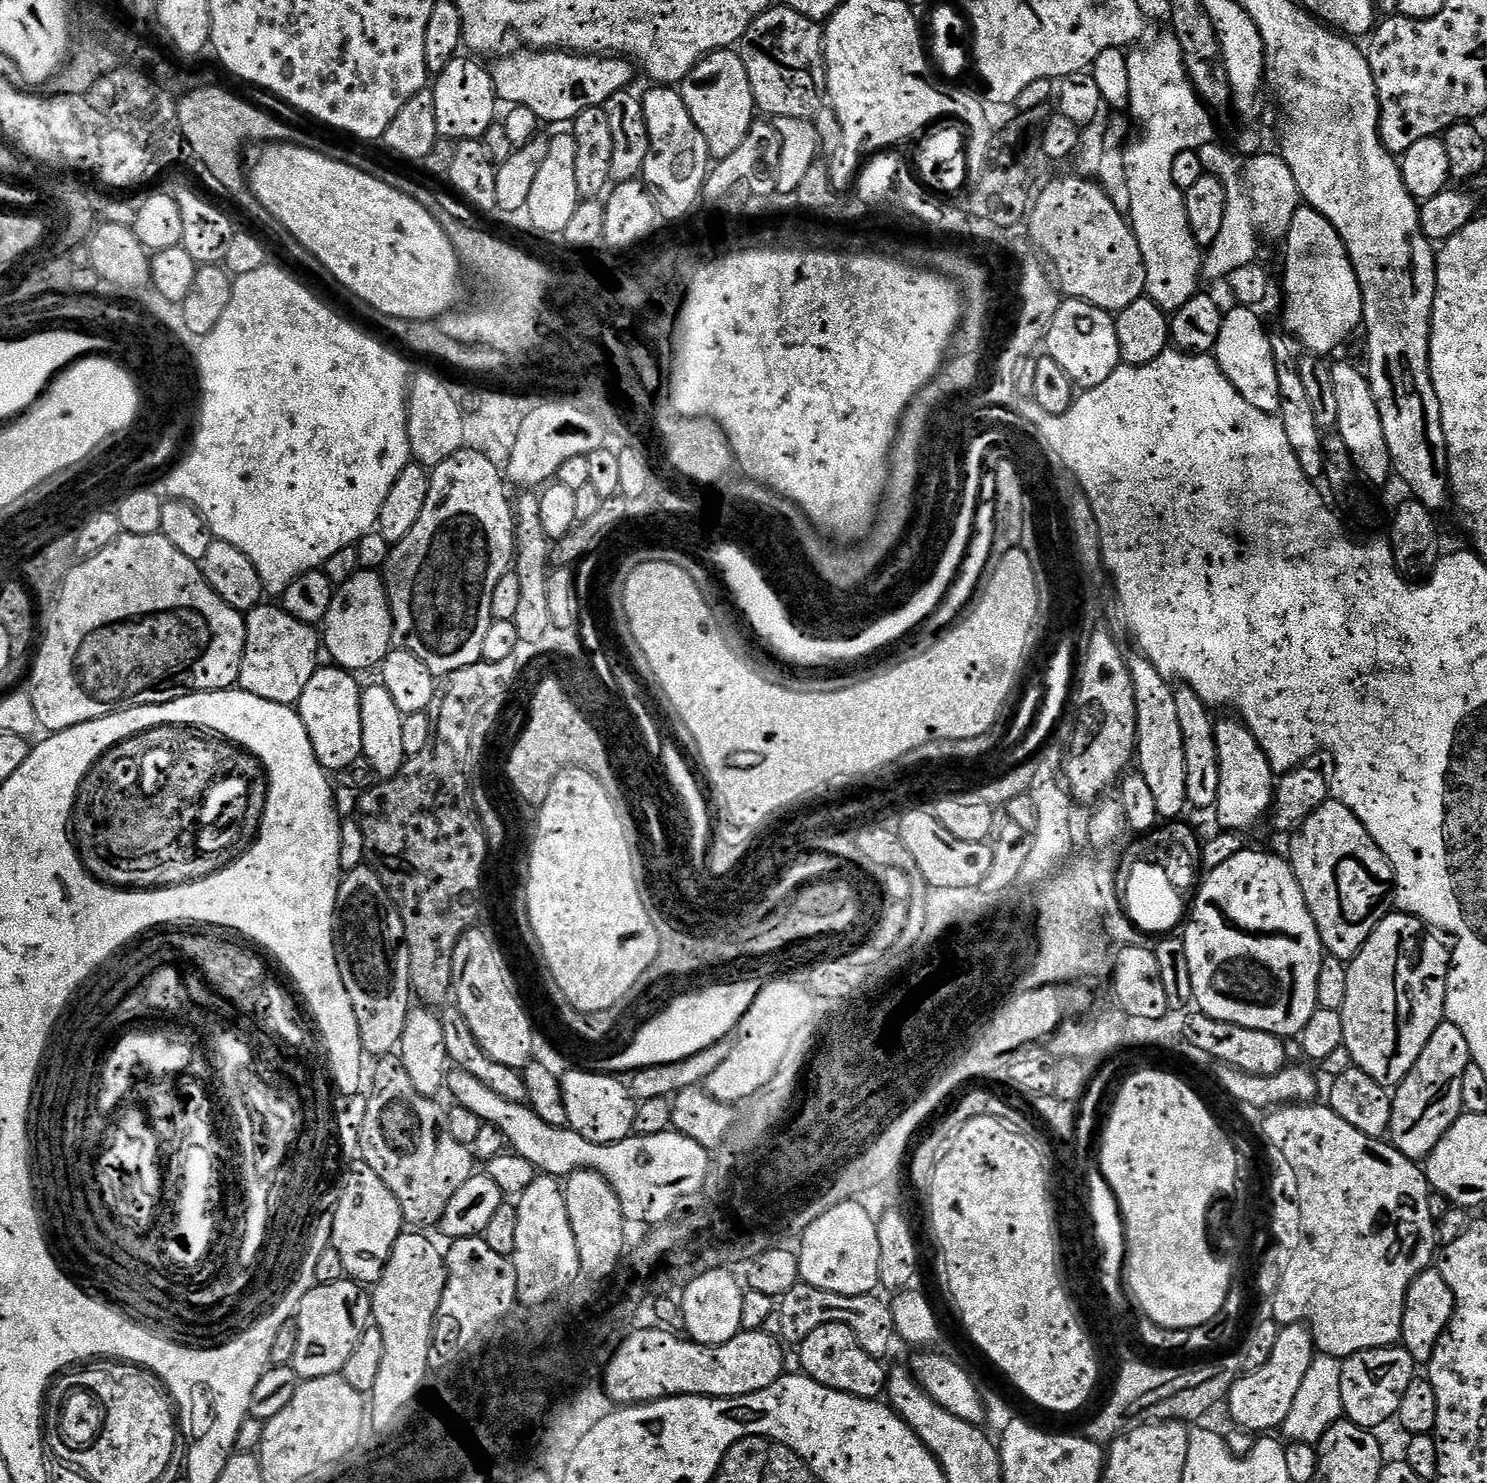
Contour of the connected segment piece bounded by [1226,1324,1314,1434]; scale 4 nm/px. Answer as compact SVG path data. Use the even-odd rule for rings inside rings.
M1304 1325L1281 1327L1278 1342L1274 1344L1274 1354L1270 1354L1268 1361L1232 1383L1226 1409L1232 1415L1235 1427L1251 1434L1268 1434L1273 1431L1271 1428L1279 1429L1294 1406L1294 1394L1298 1394L1298 1386L1302 1386L1302 1378L1306 1378L1306 1370L1310 1370L1313 1355L1312 1333Z

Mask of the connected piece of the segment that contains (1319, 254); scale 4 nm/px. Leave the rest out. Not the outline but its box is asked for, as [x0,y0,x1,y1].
[1284,206,1364,358]

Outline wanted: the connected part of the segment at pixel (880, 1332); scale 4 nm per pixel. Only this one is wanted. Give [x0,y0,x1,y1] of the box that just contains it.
[778,1282,902,1362]

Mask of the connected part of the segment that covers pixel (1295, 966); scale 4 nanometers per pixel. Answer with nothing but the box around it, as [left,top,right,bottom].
[1182,850,1325,1038]

